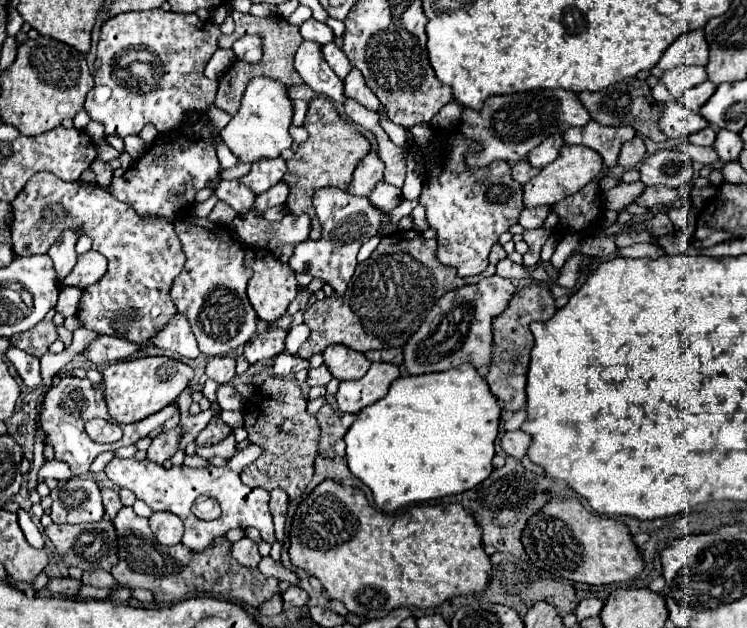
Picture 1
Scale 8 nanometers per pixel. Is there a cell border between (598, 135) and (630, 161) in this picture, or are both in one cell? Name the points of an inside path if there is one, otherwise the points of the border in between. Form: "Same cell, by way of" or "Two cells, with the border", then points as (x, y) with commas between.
Two cells, with the border (617, 164), (622, 146), (637, 135)

